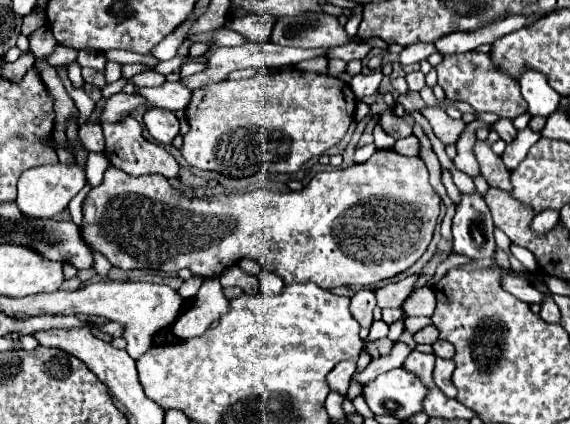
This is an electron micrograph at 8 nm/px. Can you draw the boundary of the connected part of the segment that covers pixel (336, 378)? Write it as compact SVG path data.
M354 361L338 363L338 367L334 367L334 369L328 373L328 377L326 377L326 383L328 383L330 391L336 391L336 393L340 393L342 397L346 397L348 383L350 383L350 377L352 377L354 371L356 371L356 363L354 363Z

